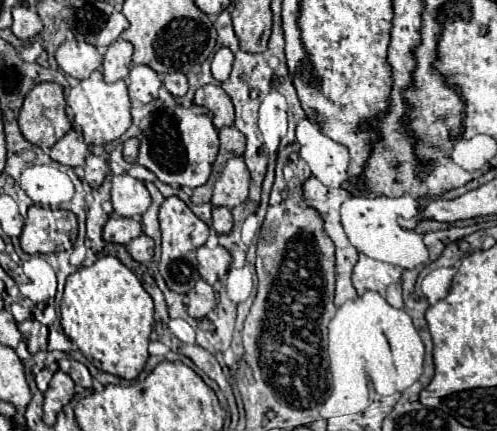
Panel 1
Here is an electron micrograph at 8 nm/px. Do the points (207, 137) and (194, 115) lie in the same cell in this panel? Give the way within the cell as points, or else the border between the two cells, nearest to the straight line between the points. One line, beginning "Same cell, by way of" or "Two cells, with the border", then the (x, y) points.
Same cell, by way of (202, 126)

